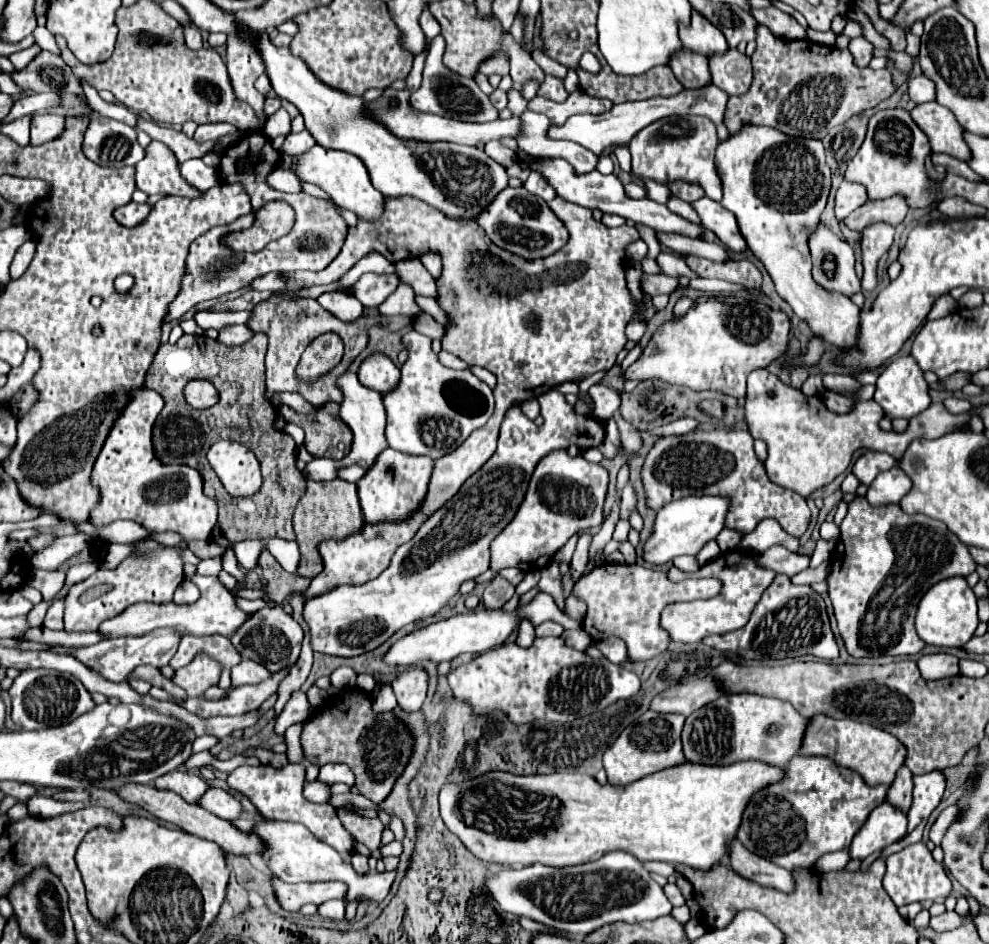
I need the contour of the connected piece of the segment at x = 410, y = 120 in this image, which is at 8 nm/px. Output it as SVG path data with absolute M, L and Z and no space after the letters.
M427 49L415 57L413 61L413 69L409 71L409 75L405 77L405 89L393 89L387 87L383 89L383 95L375 101L369 101L369 109L367 115L373 121L379 121L383 127L389 129L389 133L393 133L397 139L415 139L415 141L449 141L449 143L459 143L459 145L477 145L479 141L487 143L491 139L501 139L505 135L515 137L519 131L519 119L497 119L497 121L489 121L489 123L471 123L463 121L453 121L453 119L445 119L439 115L431 115L431 113L419 113L417 109L411 109L409 105L409 95L411 91L415 91L419 87L421 81L421 71L423 71L423 57L427 55Z

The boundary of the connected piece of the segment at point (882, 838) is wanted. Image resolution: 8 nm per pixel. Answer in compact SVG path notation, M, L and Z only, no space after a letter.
M887 801L871 813L871 817L865 821L863 829L853 837L849 855L851 859L863 861L875 851L881 851L883 847L899 841L907 831L907 817L899 813L899 809L891 807Z

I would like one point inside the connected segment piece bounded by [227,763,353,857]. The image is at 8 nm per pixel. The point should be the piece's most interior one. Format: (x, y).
(278, 793)

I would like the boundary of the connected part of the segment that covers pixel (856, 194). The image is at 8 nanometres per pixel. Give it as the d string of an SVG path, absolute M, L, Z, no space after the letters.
M843 179L843 183L837 189L837 199L835 199L835 215L837 215L837 219L841 221L851 211L861 207L865 201L867 201L867 189L863 185L859 185L859 183Z

